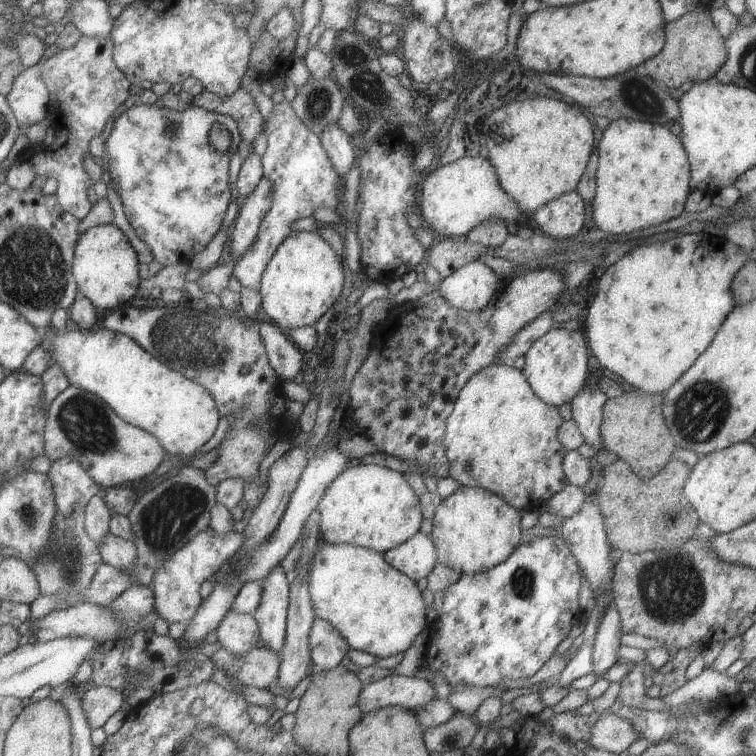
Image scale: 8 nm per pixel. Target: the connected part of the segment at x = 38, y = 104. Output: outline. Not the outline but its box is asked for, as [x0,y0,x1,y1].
[4,63,48,126]

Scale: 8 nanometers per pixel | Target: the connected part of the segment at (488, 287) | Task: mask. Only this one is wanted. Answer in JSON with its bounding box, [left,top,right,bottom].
[437,259,504,311]

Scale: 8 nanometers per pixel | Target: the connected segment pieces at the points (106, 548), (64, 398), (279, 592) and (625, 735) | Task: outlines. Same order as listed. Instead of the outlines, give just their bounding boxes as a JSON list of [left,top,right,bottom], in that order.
[[96,532,135,572],[43,384,167,487],[252,565,289,655],[589,712,637,755]]

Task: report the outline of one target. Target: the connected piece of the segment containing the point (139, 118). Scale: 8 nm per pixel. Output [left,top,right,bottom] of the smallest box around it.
[103,103,240,267]

